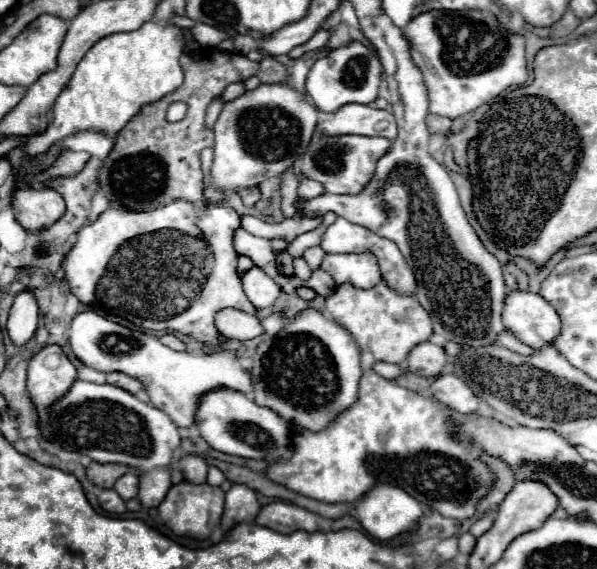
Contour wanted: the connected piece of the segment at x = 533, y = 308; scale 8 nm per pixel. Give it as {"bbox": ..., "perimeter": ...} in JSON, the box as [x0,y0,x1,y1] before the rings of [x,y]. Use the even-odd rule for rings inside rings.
{"bbox":[504,292,562,348],"perimeter":[[[510,292],[504,306],[504,326],[532,348],[552,344],[560,332],[562,322],[550,302],[532,292]]]}

